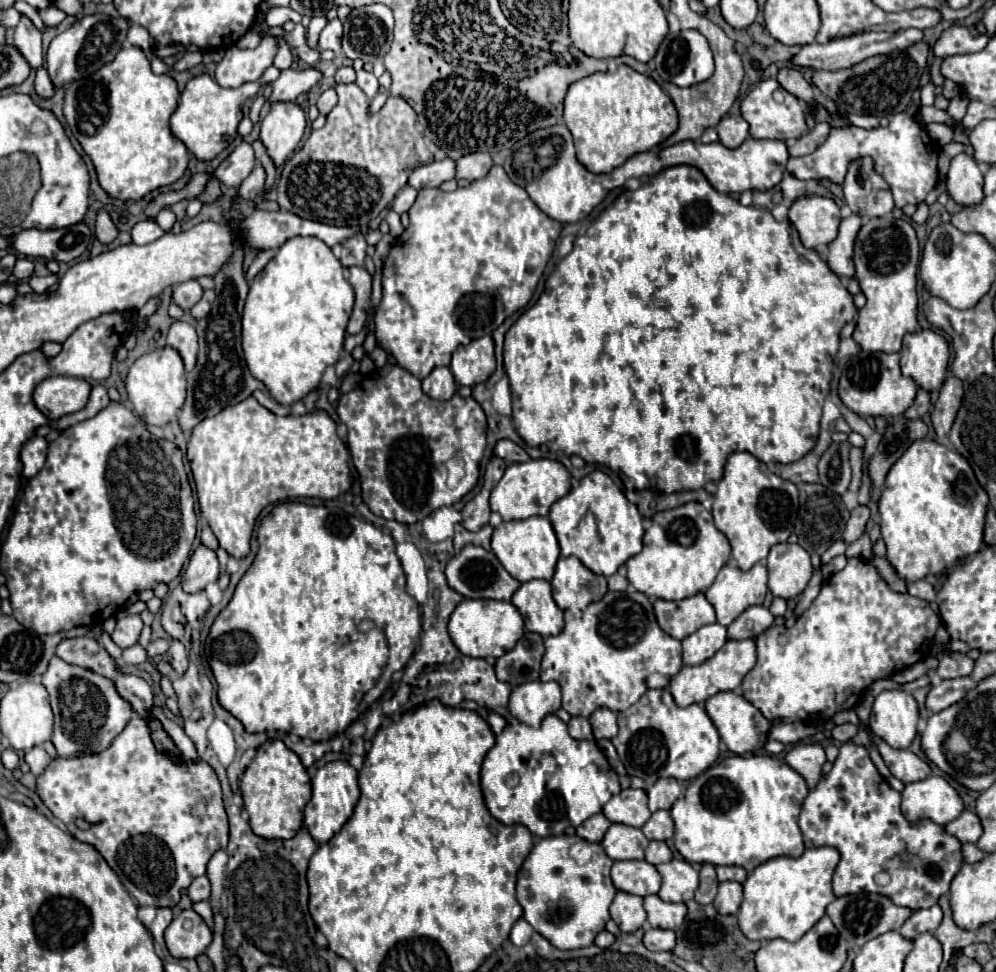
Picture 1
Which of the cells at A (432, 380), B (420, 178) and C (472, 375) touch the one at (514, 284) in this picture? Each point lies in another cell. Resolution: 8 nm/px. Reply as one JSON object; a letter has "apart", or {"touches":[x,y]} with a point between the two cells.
{"A":{"touches":[433,369]},"B":{"touches":[428,187]},"C":{"touches":[456,348]}}

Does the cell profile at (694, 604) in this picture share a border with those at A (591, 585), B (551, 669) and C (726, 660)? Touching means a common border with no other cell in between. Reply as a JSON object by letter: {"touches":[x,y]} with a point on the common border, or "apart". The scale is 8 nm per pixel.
{"A":"apart","B":{"touches":[660,627]},"C":"apart"}

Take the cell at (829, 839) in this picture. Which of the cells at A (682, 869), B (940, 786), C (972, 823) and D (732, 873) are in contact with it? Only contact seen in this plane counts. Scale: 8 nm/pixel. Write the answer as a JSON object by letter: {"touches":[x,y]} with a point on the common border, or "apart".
{"A":"apart","B":{"touches":[917,821]},"C":{"touches":[952,835]},"D":"apart"}

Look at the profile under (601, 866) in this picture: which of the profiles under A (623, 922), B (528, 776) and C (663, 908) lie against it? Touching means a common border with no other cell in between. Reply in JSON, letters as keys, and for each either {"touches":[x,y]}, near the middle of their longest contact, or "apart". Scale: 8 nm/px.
{"A":{"touches":[611,903]},"B":{"touches":[549,835]},"C":"apart"}

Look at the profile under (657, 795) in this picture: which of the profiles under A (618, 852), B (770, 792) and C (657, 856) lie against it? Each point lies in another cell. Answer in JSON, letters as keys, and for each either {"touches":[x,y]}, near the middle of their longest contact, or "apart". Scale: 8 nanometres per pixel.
{"A":"apart","B":{"touches":[677,799]},"C":"apart"}

